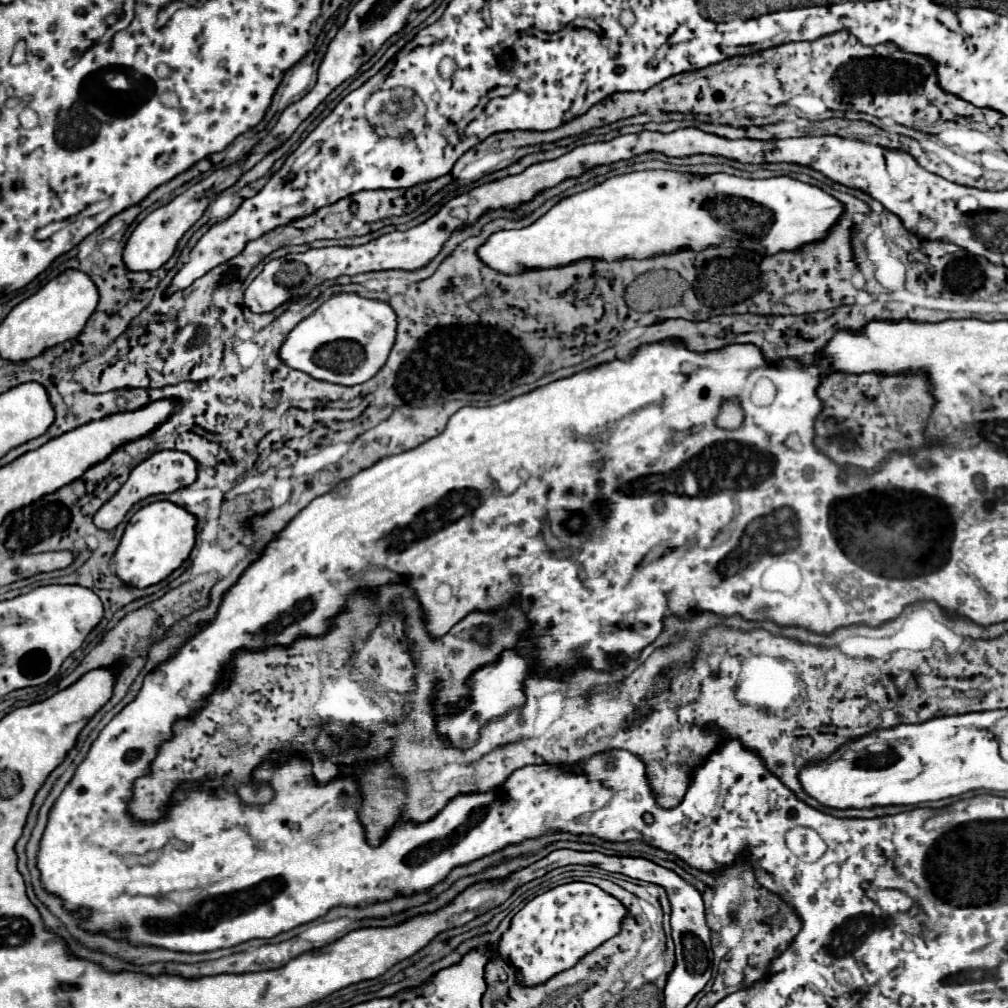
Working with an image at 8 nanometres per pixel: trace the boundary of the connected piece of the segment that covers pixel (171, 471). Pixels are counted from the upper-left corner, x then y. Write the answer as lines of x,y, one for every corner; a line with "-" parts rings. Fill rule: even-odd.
160,450
156,454
152,454
150,458
146,458
144,462
140,462
128,476
128,480
124,482
124,486
94,514
94,524
100,530
114,530
126,516
126,512
140,500
154,496
154,494
170,494
176,492
180,488
186,488
190,484
194,484
194,480
198,478
198,462
190,456
184,454
180,450

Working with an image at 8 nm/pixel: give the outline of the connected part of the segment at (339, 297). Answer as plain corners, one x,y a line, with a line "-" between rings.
340,292
288,334
280,348
280,358
290,368
302,370
316,380
340,386
364,384
374,378
388,360
396,342
396,326
396,312
386,302

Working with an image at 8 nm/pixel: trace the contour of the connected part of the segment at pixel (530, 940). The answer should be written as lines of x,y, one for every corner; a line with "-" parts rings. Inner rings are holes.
560,884
532,898
528,904
524,904
522,910
512,916
510,926
502,934
496,950
502,960
514,966
516,980
522,986
538,986
572,968
580,958
616,936
626,916
628,908
596,884

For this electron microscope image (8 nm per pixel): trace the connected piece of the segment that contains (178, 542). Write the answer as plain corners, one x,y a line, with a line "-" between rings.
160,500
140,508
128,522
120,546
116,550
116,574
122,582
136,588
146,588
158,584
168,574
184,564
190,556
196,542
196,526
198,518
190,514
186,508

